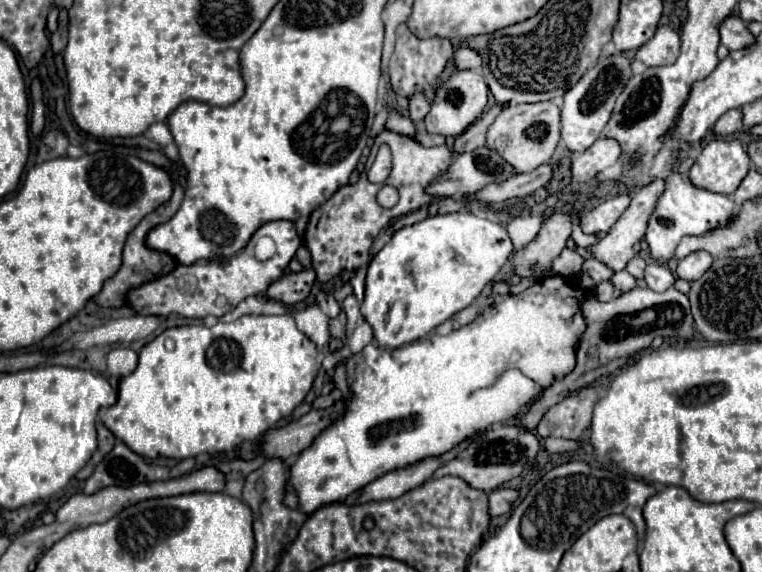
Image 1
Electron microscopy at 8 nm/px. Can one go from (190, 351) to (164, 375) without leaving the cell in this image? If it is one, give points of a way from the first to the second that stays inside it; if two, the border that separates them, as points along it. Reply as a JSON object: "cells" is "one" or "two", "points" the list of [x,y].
{"cells":"one","points":[[176,363]]}

